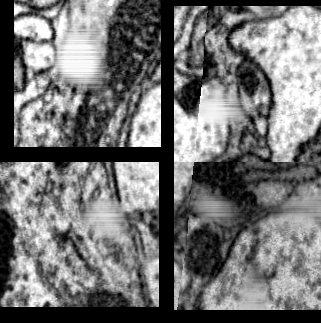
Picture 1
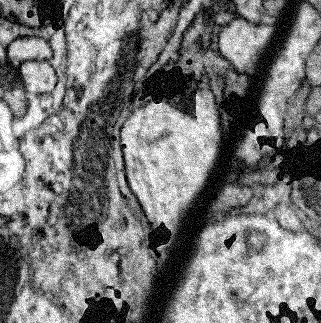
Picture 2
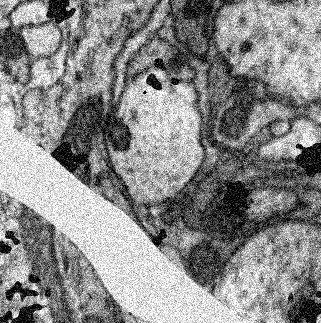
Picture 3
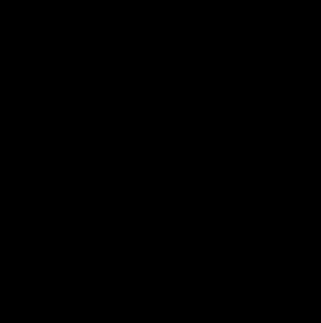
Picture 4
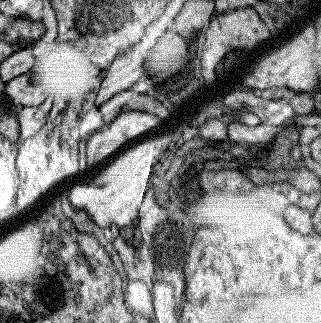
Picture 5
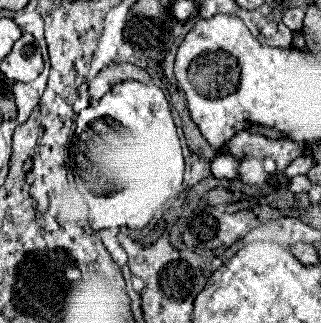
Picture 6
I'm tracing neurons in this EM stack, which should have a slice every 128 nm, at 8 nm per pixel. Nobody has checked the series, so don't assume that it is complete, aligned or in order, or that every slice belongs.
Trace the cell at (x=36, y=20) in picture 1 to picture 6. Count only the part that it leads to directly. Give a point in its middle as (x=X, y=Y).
(x=3, y=33)

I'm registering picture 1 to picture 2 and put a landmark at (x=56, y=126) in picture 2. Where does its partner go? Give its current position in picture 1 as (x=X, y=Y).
(x=55, y=105)

